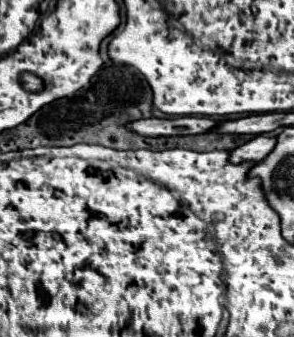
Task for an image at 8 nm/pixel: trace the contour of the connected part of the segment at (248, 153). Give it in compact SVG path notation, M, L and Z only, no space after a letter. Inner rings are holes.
M256 136L254 140L238 146L236 150L230 152L230 160L234 164L242 162L242 160L252 160L252 162L262 162L272 150L274 150L274 144L276 144L276 138L274 136Z

